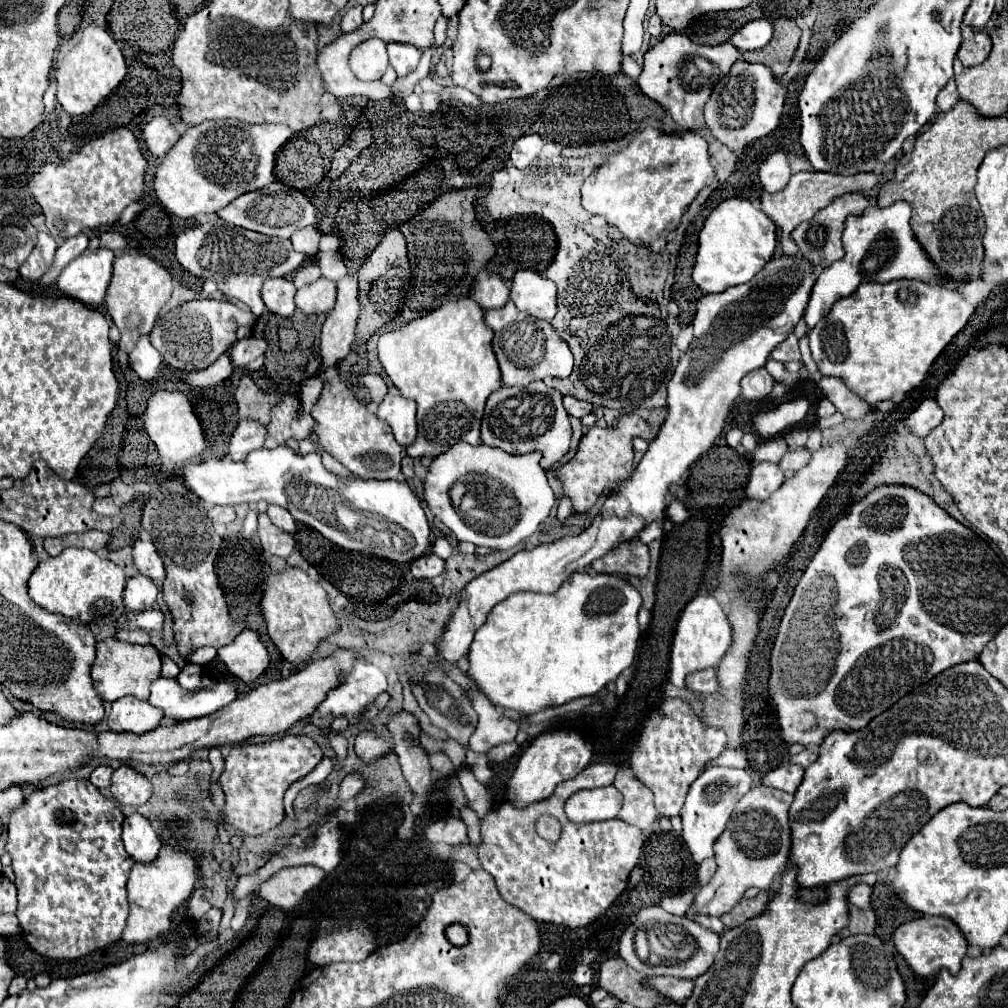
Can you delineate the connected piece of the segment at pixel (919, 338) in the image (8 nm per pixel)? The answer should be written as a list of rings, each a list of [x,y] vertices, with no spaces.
[[[900,279],[884,285],[862,283],[850,297],[834,303],[832,311],[810,331],[810,351],[818,369],[826,377],[838,377],[870,405],[890,399],[894,393],[907,393],[922,383],[942,349],[963,329],[974,307],[962,295],[936,283]]]

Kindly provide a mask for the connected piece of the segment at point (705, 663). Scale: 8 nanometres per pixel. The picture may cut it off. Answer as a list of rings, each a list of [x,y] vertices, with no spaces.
[[[696,595],[680,615],[672,649],[670,649],[670,681],[678,688],[689,690],[684,681],[688,673],[716,667],[732,641],[732,629],[728,619],[712,595]]]

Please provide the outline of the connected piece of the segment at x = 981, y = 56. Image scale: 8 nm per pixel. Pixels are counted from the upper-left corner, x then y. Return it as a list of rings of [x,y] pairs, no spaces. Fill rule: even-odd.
[[[976,31],[972,39],[964,39],[958,51],[958,59],[964,67],[980,65],[990,55],[990,37],[984,31]]]

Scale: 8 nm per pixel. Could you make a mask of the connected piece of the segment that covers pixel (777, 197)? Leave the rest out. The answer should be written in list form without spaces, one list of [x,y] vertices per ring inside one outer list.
[[[812,171],[812,173],[794,173],[788,181],[788,185],[778,191],[778,193],[760,193],[760,207],[762,211],[776,223],[778,231],[780,231],[780,243],[784,249],[784,255],[796,255],[796,243],[792,243],[792,229],[796,229],[796,225],[800,225],[802,221],[808,221],[816,215],[816,211],[824,209],[828,203],[832,203],[832,199],[844,195],[844,193],[852,193],[852,191],[868,191],[872,187],[876,187],[880,183],[880,175],[876,173],[860,173],[860,175],[852,175],[852,177],[842,177],[842,175],[832,175],[832,173],[820,173],[820,171]]]

